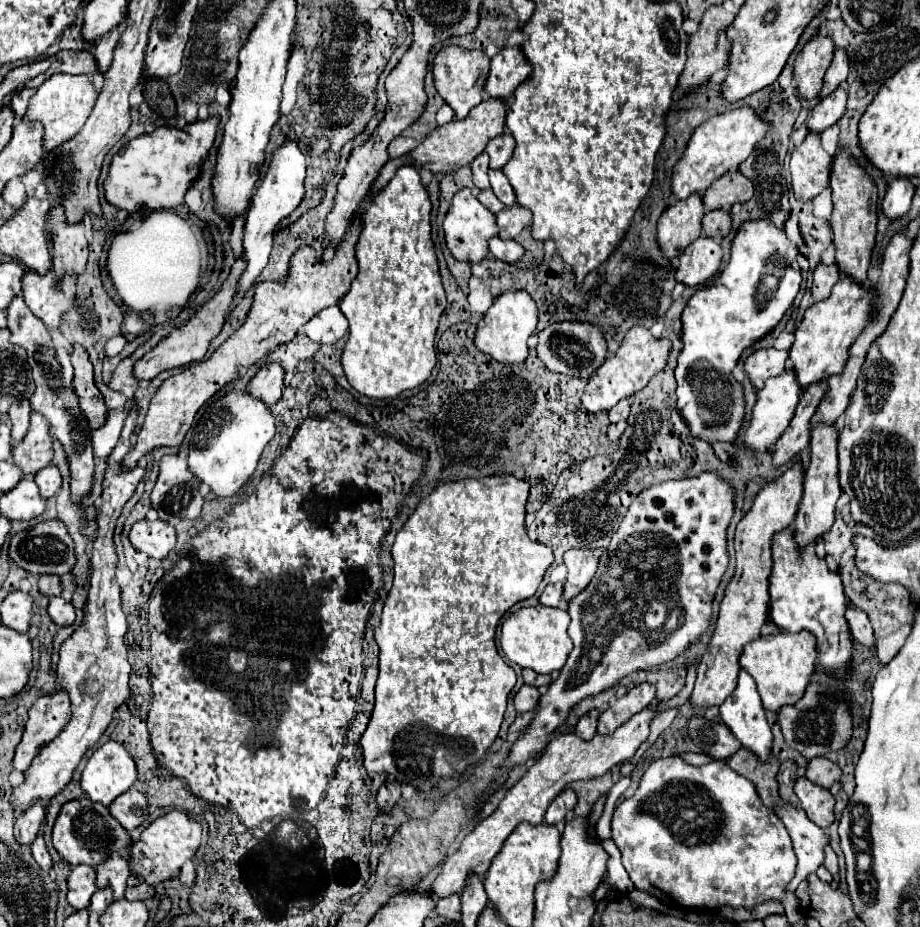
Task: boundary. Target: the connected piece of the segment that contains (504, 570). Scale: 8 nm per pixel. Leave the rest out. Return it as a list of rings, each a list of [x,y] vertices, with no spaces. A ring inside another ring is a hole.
[[[480,478],[480,480],[460,480],[460,482],[452,482],[452,484],[442,484],[438,486],[428,498],[424,498],[418,508],[414,510],[414,514],[408,518],[408,522],[404,524],[404,528],[396,534],[396,540],[392,544],[392,558],[394,558],[394,584],[384,600],[384,610],[382,610],[382,620],[380,626],[374,630],[374,638],[379,647],[379,674],[378,682],[376,682],[376,704],[374,704],[374,712],[370,716],[368,728],[360,740],[360,748],[362,748],[362,760],[364,760],[364,768],[368,772],[384,772],[388,776],[392,776],[394,780],[398,780],[400,784],[410,782],[414,784],[414,788],[418,792],[432,792],[438,786],[440,778],[454,778],[458,780],[460,774],[468,768],[478,764],[484,756],[486,750],[492,746],[492,742],[498,736],[500,724],[502,724],[502,716],[506,710],[506,702],[508,702],[508,694],[512,692],[514,684],[516,684],[516,672],[502,660],[502,656],[496,650],[496,626],[500,622],[500,618],[504,616],[506,610],[510,610],[516,602],[526,600],[530,596],[534,596],[534,592],[538,590],[546,570],[550,568],[554,556],[550,552],[548,546],[540,544],[540,542],[532,542],[526,536],[526,528],[524,528],[524,516],[526,516],[526,498],[528,498],[528,482],[518,480],[518,478]]]

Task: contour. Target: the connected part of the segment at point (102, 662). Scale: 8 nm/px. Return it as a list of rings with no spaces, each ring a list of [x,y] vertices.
[[[134,402],[130,412],[128,412],[128,418],[124,422],[124,428],[122,428],[122,436],[116,444],[116,448],[112,450],[110,458],[108,458],[108,468],[106,468],[106,478],[104,478],[104,490],[102,490],[102,504],[100,504],[100,514],[98,514],[98,538],[94,542],[94,548],[92,548],[92,576],[90,576],[90,592],[88,592],[88,602],[84,606],[84,622],[76,628],[76,632],[62,644],[60,648],[60,660],[58,660],[58,688],[60,690],[66,690],[70,694],[70,700],[72,700],[72,718],[70,722],[64,726],[64,730],[46,746],[42,748],[42,752],[32,760],[32,766],[24,772],[24,782],[20,786],[14,788],[12,792],[12,798],[10,802],[16,806],[16,810],[24,810],[26,806],[30,806],[34,800],[38,798],[48,798],[48,796],[56,796],[70,780],[72,780],[72,774],[76,770],[76,766],[80,764],[80,760],[84,758],[86,750],[92,748],[100,738],[102,734],[106,732],[108,724],[112,722],[114,718],[114,712],[122,706],[122,704],[128,704],[128,696],[130,694],[130,672],[132,672],[132,666],[128,662],[128,656],[126,656],[126,646],[124,646],[124,634],[126,634],[126,616],[122,612],[122,606],[120,606],[120,586],[116,582],[116,564],[118,564],[118,558],[116,558],[116,544],[114,544],[114,528],[116,528],[116,520],[120,518],[122,514],[122,508],[124,504],[132,498],[132,494],[136,492],[136,486],[138,482],[144,478],[146,473],[146,467],[137,466],[134,469],[126,470],[122,466],[122,460],[128,450],[132,448],[130,444],[130,436],[134,434],[136,430],[136,418],[138,418],[138,404]]]

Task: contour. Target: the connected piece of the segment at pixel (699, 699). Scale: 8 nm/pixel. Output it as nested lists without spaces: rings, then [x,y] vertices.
[[[798,460],[792,468],[788,468],[782,476],[766,482],[750,512],[736,526],[736,572],[730,584],[724,590],[724,598],[720,602],[720,614],[716,620],[716,628],[712,640],[698,664],[698,678],[694,692],[690,696],[692,708],[698,712],[706,712],[712,706],[720,706],[736,688],[738,682],[738,658],[744,644],[760,638],[760,630],[768,620],[768,576],[770,576],[770,540],[776,532],[784,530],[794,522],[804,484],[806,468]]]

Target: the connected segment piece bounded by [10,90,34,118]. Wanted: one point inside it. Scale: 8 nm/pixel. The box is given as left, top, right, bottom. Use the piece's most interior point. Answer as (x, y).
(19, 103)

